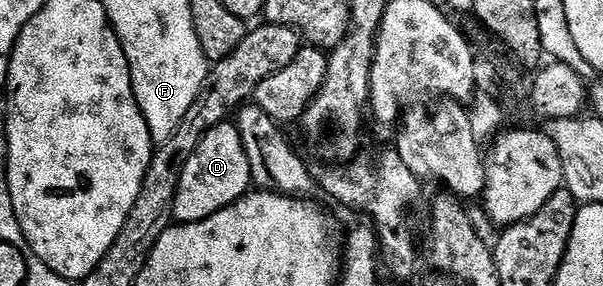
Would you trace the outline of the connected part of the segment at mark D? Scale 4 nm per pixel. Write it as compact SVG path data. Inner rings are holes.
M233 122L220 124L206 134L200 145L188 157L180 185L174 198L174 219L179 224L199 223L216 214L220 209L232 205L251 190L250 166L240 141L240 133Z

